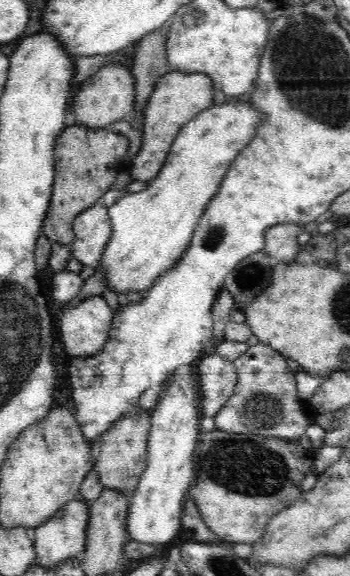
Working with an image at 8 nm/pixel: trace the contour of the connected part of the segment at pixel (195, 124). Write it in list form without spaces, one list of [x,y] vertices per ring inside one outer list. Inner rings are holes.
[[[230,99],[224,104],[214,104],[203,110],[182,127],[171,144],[161,171],[148,182],[147,188],[139,193],[125,193],[109,204],[111,239],[107,241],[103,257],[97,265],[97,268],[103,268],[105,272],[107,289],[115,291],[122,299],[127,291],[139,291],[144,294],[162,273],[171,269],[180,257],[183,257],[201,216],[222,185],[229,165],[251,143],[261,121],[263,113],[259,113],[245,101]]]

